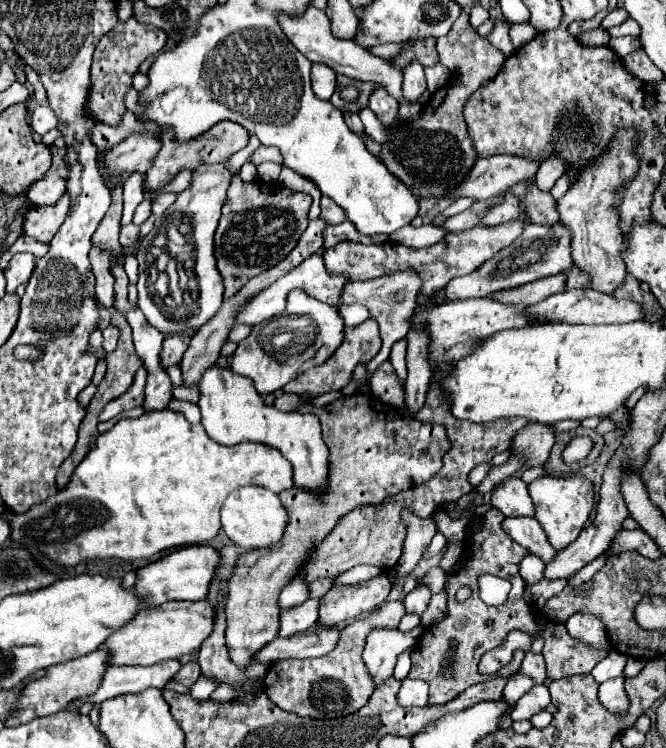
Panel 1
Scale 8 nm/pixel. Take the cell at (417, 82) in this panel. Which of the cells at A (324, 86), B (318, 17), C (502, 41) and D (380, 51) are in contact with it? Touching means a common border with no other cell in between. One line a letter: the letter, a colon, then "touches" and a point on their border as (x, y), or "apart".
A: apart
B: touches (402, 87)
C: apart
D: apart

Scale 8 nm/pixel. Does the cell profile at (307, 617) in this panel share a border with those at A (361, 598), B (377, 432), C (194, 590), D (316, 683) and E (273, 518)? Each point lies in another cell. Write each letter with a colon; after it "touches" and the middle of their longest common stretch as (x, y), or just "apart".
A: touches (317, 610)
B: touches (279, 622)
C: apart
D: apart
E: apart

